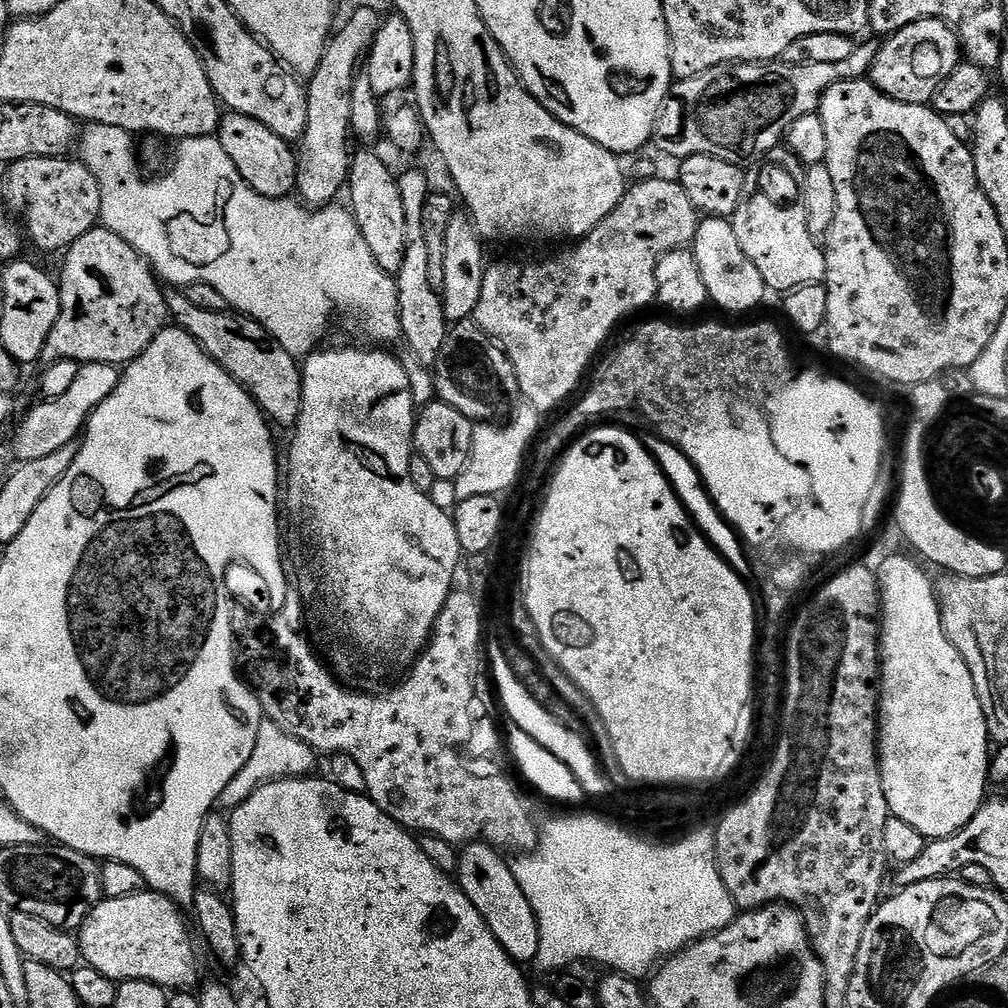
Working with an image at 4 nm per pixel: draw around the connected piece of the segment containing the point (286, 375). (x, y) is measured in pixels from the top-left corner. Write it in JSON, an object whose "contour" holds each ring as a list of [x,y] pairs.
{"contour":[[[183,291],[167,293],[168,315],[177,328],[186,330],[200,344],[200,351],[220,368],[225,368],[250,395],[256,404],[276,423],[287,430],[295,429],[302,414],[304,373],[297,357],[286,354],[282,346],[256,320],[249,320],[231,310],[215,312],[193,306]]]}

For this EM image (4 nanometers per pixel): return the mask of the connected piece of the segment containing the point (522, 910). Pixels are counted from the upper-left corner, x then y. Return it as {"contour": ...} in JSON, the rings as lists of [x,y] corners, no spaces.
{"contour":[[[473,842],[463,845],[458,853],[459,860],[455,875],[458,877],[459,886],[466,894],[466,898],[470,898],[470,902],[474,902],[474,910],[478,910],[478,914],[482,914],[486,926],[490,926],[494,938],[498,938],[502,950],[506,950],[506,954],[510,954],[510,958],[514,961],[535,961],[538,954],[538,922],[530,902],[526,902],[526,894],[522,894],[522,886],[518,886],[518,878],[514,878],[511,863],[507,859],[504,861],[500,857],[503,855],[487,842]]]}

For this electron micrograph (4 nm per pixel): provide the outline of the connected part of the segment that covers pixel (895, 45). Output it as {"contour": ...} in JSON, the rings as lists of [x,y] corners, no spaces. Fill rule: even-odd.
{"contour":[[[919,20],[905,24],[897,27],[885,40],[888,41],[880,44],[872,63],[870,79],[883,96],[898,102],[931,105],[942,82],[946,82],[962,62],[962,49],[956,29],[941,20]]]}

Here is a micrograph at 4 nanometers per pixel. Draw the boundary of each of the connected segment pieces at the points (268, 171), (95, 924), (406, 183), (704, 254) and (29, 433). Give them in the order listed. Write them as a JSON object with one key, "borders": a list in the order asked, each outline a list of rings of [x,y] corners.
{"borders":[[[[229,111],[221,119],[219,136],[221,150],[228,155],[229,162],[236,167],[235,175],[245,180],[253,193],[271,200],[282,200],[296,192],[297,153],[289,141],[278,138],[278,134],[270,130],[270,126],[262,126],[262,122],[254,118],[246,118],[246,114]]],[[[151,890],[126,898],[101,899],[78,929],[83,963],[117,982],[149,980],[166,990],[191,989],[200,976],[200,964],[180,912],[174,901]]],[[[408,172],[399,177],[402,206],[406,213],[406,254],[402,258],[400,271],[395,273],[394,279],[398,290],[398,314],[400,315],[400,335],[403,343],[408,343],[408,348],[417,356],[419,363],[424,366],[435,365],[438,354],[442,354],[442,346],[448,337],[449,321],[444,318],[444,301],[441,293],[430,286],[429,259],[426,254],[426,238],[422,238],[422,210],[426,207],[426,198],[430,191],[428,180],[420,172]]],[[[704,216],[700,221],[691,245],[694,258],[698,258],[698,270],[702,270],[702,282],[706,282],[708,299],[728,312],[748,312],[764,300],[764,280],[758,274],[758,266],[746,258],[738,237],[734,235],[731,219],[723,216]]],[[[90,362],[80,365],[78,374],[67,381],[69,384],[66,384],[64,393],[60,397],[45,398],[41,404],[34,405],[29,410],[28,417],[17,426],[16,433],[12,436],[12,452],[17,456],[15,459],[23,462],[34,458],[46,458],[49,454],[54,454],[54,450],[62,450],[62,446],[75,443],[81,437],[94,410],[98,406],[102,406],[102,402],[106,402],[106,398],[110,398],[110,394],[114,394],[121,375],[121,369],[117,365],[106,362]]]]}

